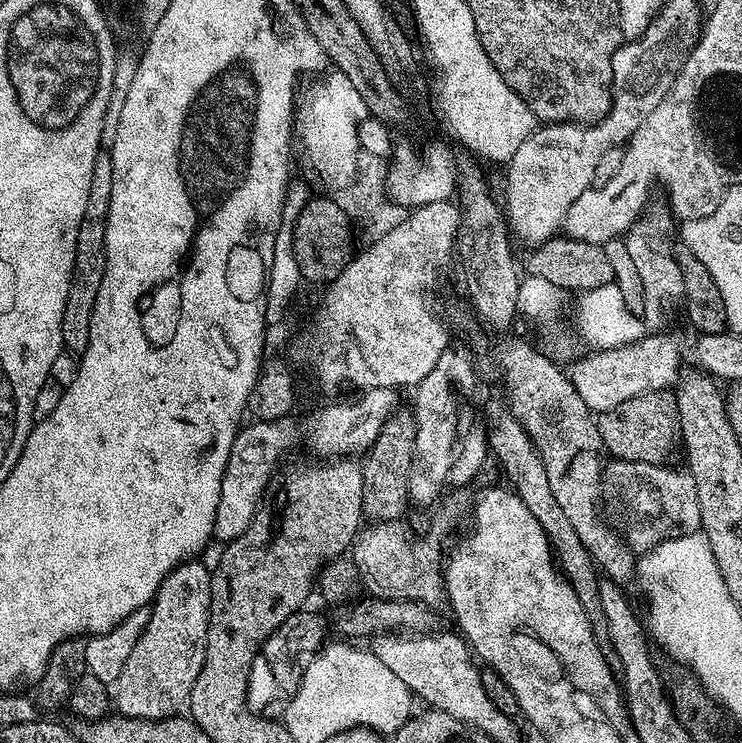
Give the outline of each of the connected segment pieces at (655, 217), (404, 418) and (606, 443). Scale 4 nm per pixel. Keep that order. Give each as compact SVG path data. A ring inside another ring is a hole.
M667 211L652 212L640 217L632 223L632 228L623 237L626 242L626 250L630 250L634 266L638 269L638 275L642 278L642 294L644 295L644 310L642 319L645 329L664 330L668 324L668 311L675 304L679 305L684 299L684 283L682 282L682 270L676 261L674 243L673 217Z
M397 410L384 423L378 438L362 460L362 506L369 521L399 520L410 508L410 466L414 462L416 418L411 411Z
M671 391L647 392L638 394L638 398L630 398L610 410L599 413L596 421L600 431L601 445L606 449L609 457L617 460L644 460L648 464L664 462L672 452L672 447L678 444L678 417L676 402Z

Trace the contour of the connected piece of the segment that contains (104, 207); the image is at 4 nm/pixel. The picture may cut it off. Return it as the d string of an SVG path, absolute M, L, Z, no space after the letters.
M101 150L94 162L94 178L90 178L90 194L86 198L86 214L78 226L78 242L72 267L70 290L66 294L66 310L62 314L62 342L69 353L79 354L90 342L90 318L94 318L94 302L98 302L98 289L102 287L102 274L106 274L106 218L110 210L110 190L114 186L112 158Z

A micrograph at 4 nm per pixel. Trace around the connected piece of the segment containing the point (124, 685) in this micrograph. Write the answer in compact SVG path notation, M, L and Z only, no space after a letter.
M203 559L178 565L156 591L142 638L130 650L122 674L114 685L114 708L119 715L156 721L177 715L189 703L192 687L202 670L208 641L208 611L212 597L212 574Z

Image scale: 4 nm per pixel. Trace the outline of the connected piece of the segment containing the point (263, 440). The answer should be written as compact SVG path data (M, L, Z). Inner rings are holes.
M279 423L253 424L253 428L245 432L244 429L237 431L230 458L226 462L226 472L222 474L222 494L218 498L218 514L214 514L212 531L217 541L236 540L246 530L246 526L250 526L256 509L269 491L268 479L272 476L272 467L279 462L280 451L284 448L284 436L280 433Z

